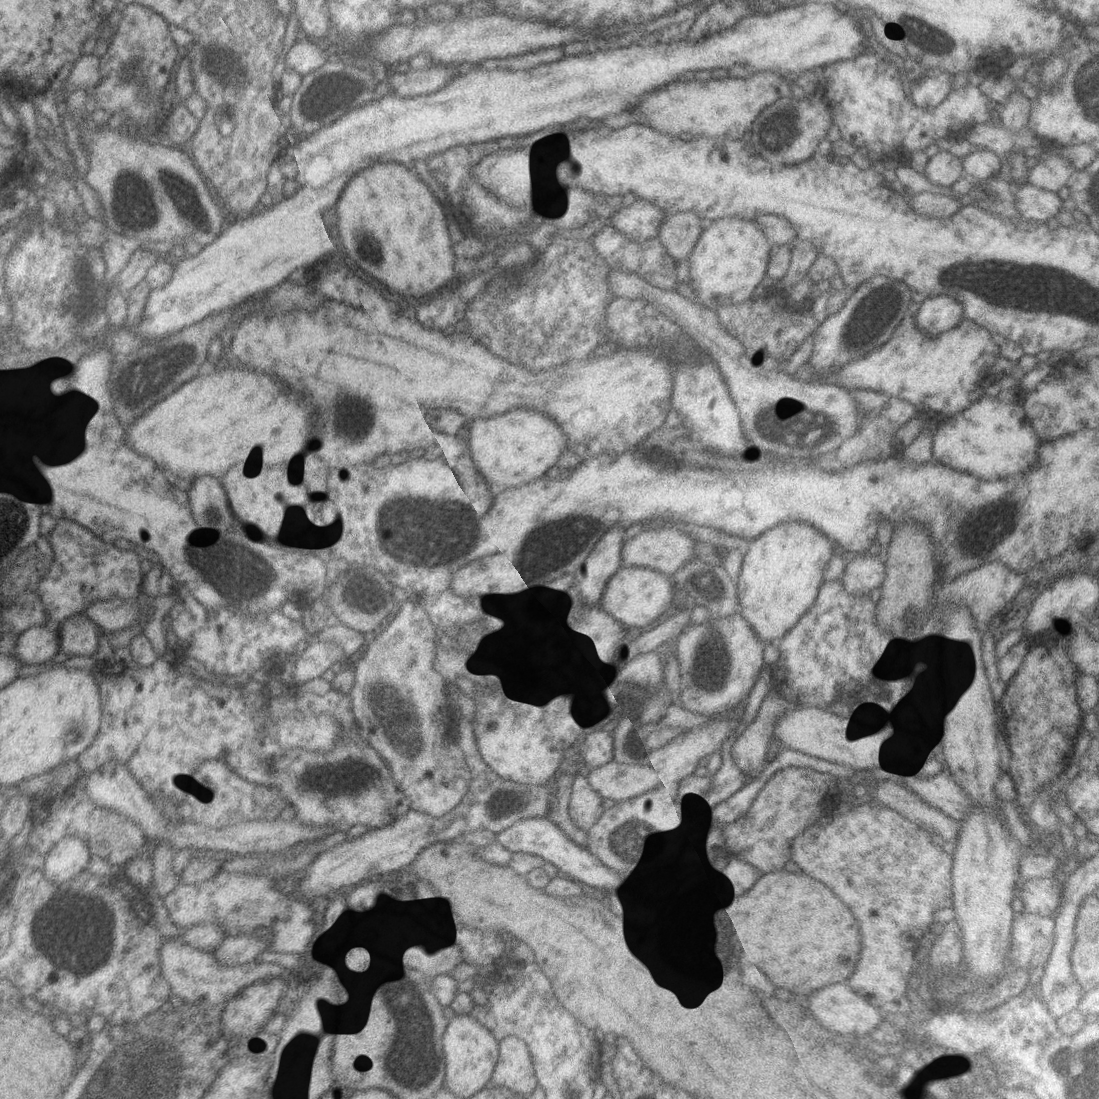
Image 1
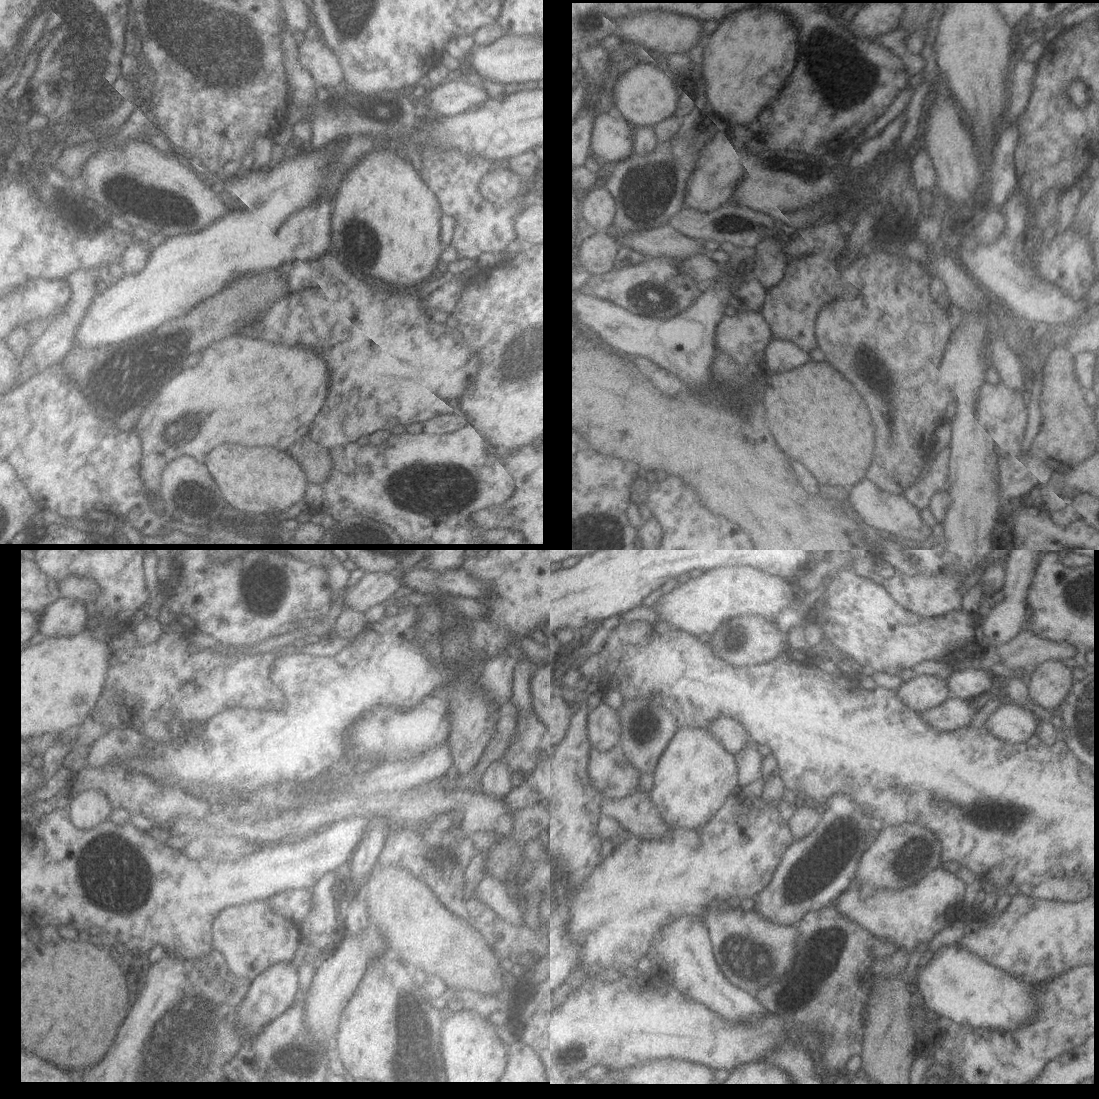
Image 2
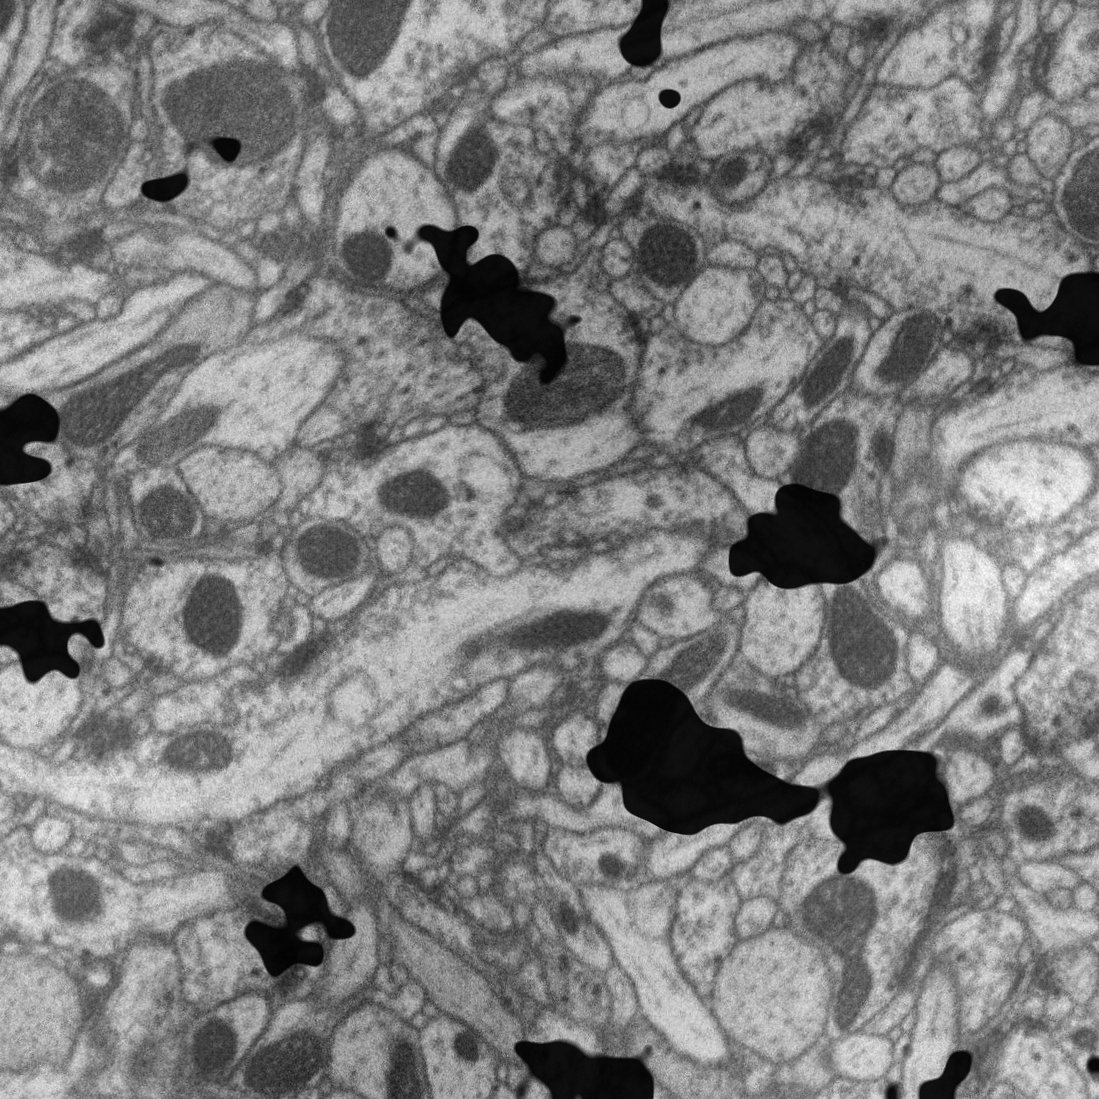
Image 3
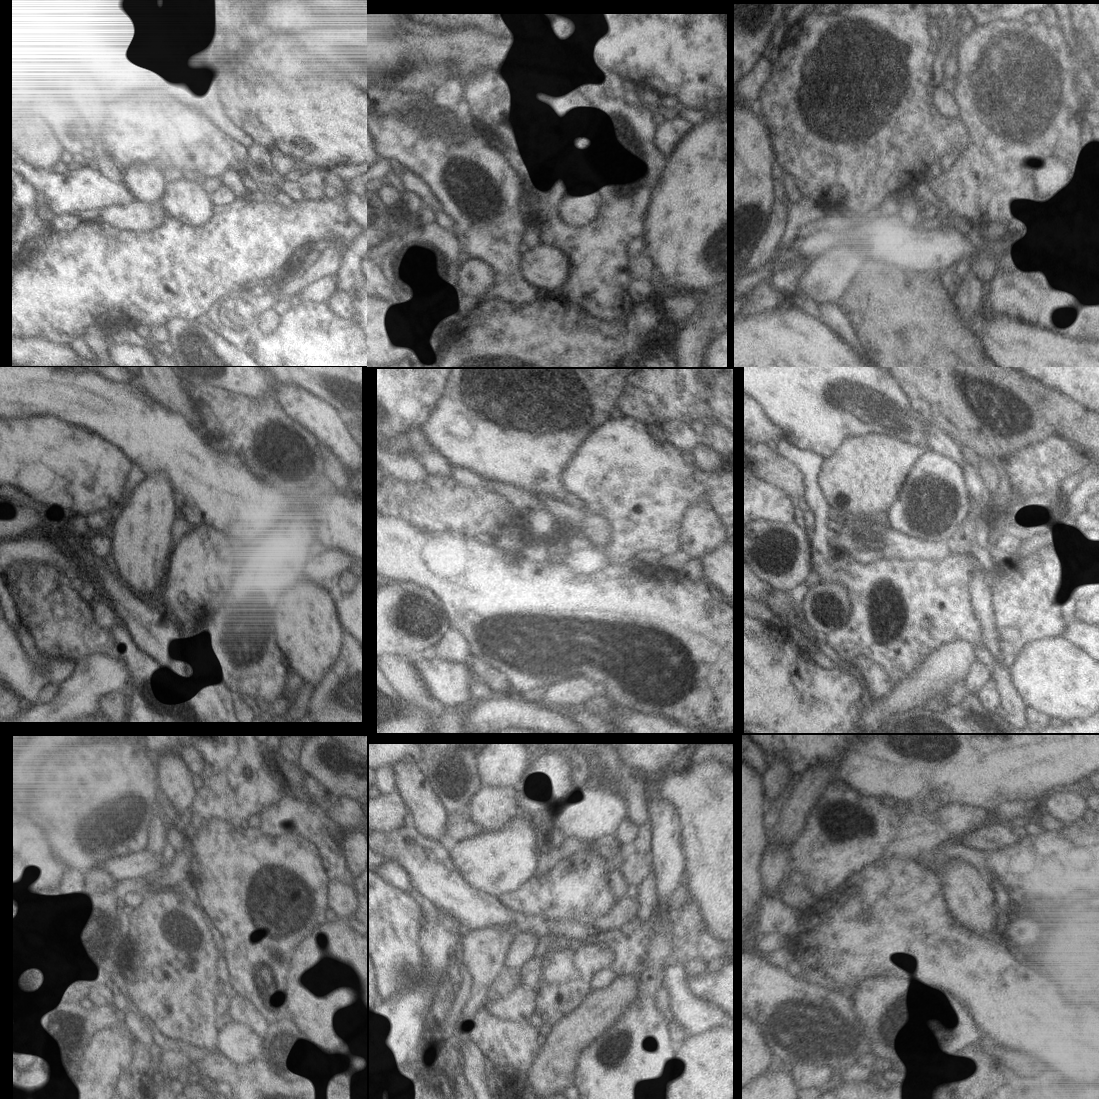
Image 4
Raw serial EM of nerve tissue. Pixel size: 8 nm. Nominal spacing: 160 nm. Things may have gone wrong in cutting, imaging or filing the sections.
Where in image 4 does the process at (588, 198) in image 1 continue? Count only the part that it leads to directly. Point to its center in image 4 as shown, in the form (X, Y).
(545, 266)

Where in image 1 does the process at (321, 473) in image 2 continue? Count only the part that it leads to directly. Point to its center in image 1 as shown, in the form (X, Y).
(314, 474)

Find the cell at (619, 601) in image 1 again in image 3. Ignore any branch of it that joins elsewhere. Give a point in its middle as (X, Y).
(677, 606)

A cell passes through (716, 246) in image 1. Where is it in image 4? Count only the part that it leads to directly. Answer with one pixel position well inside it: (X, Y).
(375, 330)

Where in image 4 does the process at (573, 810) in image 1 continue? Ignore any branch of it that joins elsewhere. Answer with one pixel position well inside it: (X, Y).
(492, 809)

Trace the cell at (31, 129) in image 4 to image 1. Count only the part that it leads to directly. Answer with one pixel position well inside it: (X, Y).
(1049, 176)

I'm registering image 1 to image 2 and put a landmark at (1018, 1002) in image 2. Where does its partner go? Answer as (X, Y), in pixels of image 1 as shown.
(1057, 461)

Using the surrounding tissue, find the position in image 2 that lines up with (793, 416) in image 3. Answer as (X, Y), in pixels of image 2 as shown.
(763, 921)

